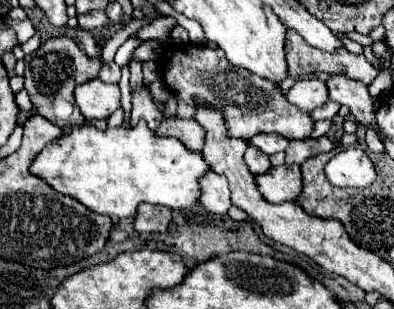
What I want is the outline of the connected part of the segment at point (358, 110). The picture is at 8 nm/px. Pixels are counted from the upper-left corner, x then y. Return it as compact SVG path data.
M327 74L325 84L329 90L329 100L349 106L353 118L363 126L375 126L373 102L363 82L351 80L343 74Z

